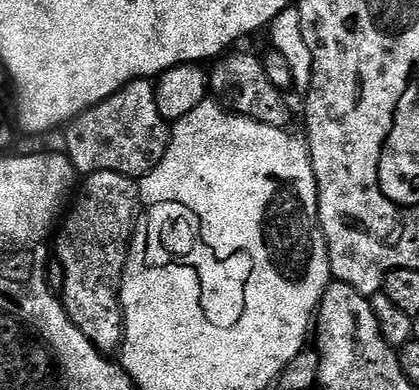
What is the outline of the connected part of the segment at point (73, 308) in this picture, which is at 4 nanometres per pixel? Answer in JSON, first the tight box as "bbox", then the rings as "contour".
{"bbox":[54,172,138,356],"contour":[[[94,172],[87,175],[83,179],[84,182],[80,186],[80,191],[75,194],[71,199],[72,207],[67,210],[63,215],[64,223],[59,223],[58,229],[54,234],[54,243],[56,242],[56,252],[54,252],[54,258],[61,262],[62,270],[65,273],[65,286],[62,291],[62,301],[64,304],[64,311],[70,316],[70,320],[78,329],[82,332],[82,336],[86,336],[86,340],[93,342],[95,346],[100,350],[101,354],[108,356],[113,352],[119,351],[120,343],[124,340],[124,310],[120,307],[120,281],[124,279],[124,265],[128,263],[128,247],[132,245],[132,231],[134,229],[134,223],[138,217],[138,186],[133,179],[127,178],[125,174],[119,174],[118,172]]]}

